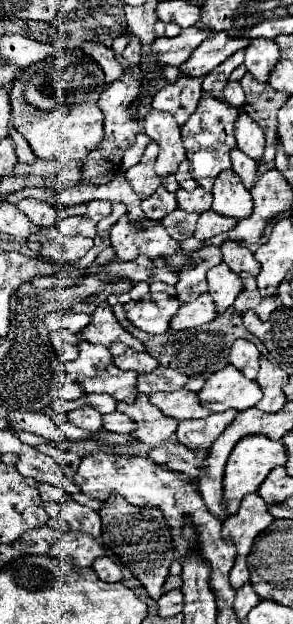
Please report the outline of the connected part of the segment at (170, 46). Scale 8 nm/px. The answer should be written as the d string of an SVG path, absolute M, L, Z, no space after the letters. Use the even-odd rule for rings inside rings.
M190 26L190 28L184 28L176 38L168 38L168 36L162 36L162 38L156 38L154 40L154 52L158 54L156 62L158 66L182 66L192 50L204 42L208 36L212 34L212 30L200 30L198 26Z

